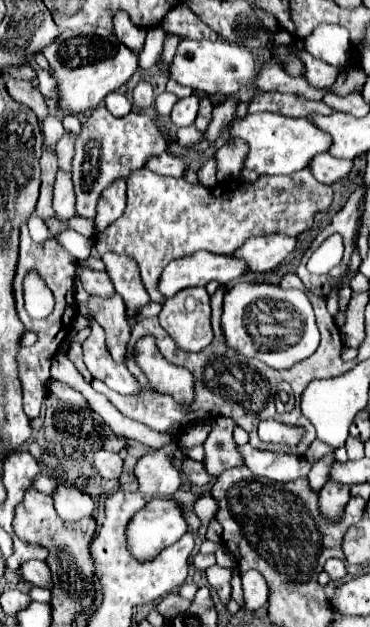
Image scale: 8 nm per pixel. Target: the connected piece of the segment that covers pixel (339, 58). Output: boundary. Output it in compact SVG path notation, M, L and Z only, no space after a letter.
M321 24L303 40L305 50L315 58L343 70L349 64L349 34L335 24Z

